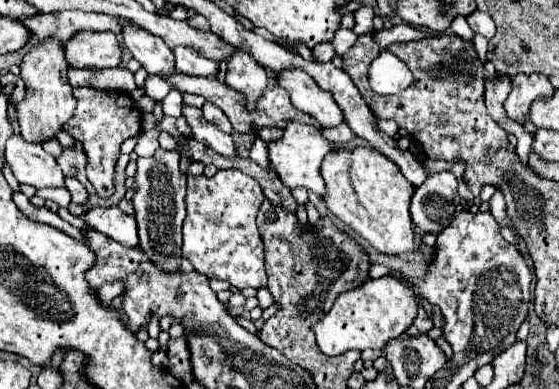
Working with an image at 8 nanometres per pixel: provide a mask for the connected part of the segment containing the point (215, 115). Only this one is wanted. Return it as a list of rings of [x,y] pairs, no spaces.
[[[205,102],[203,104],[203,114],[207,116],[207,120],[211,120],[215,126],[219,126],[225,134],[231,134],[231,124],[229,124],[229,120],[227,120],[227,116],[215,106],[215,104],[211,104],[211,102]]]

